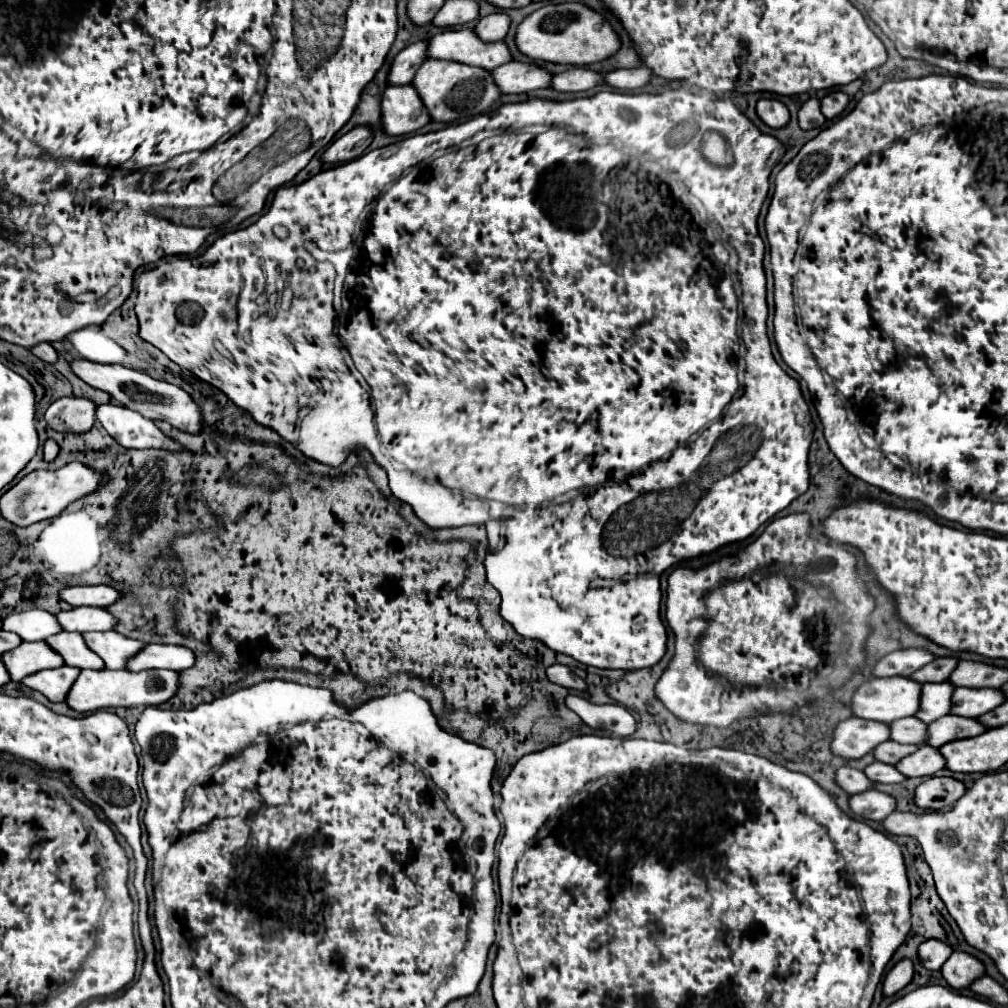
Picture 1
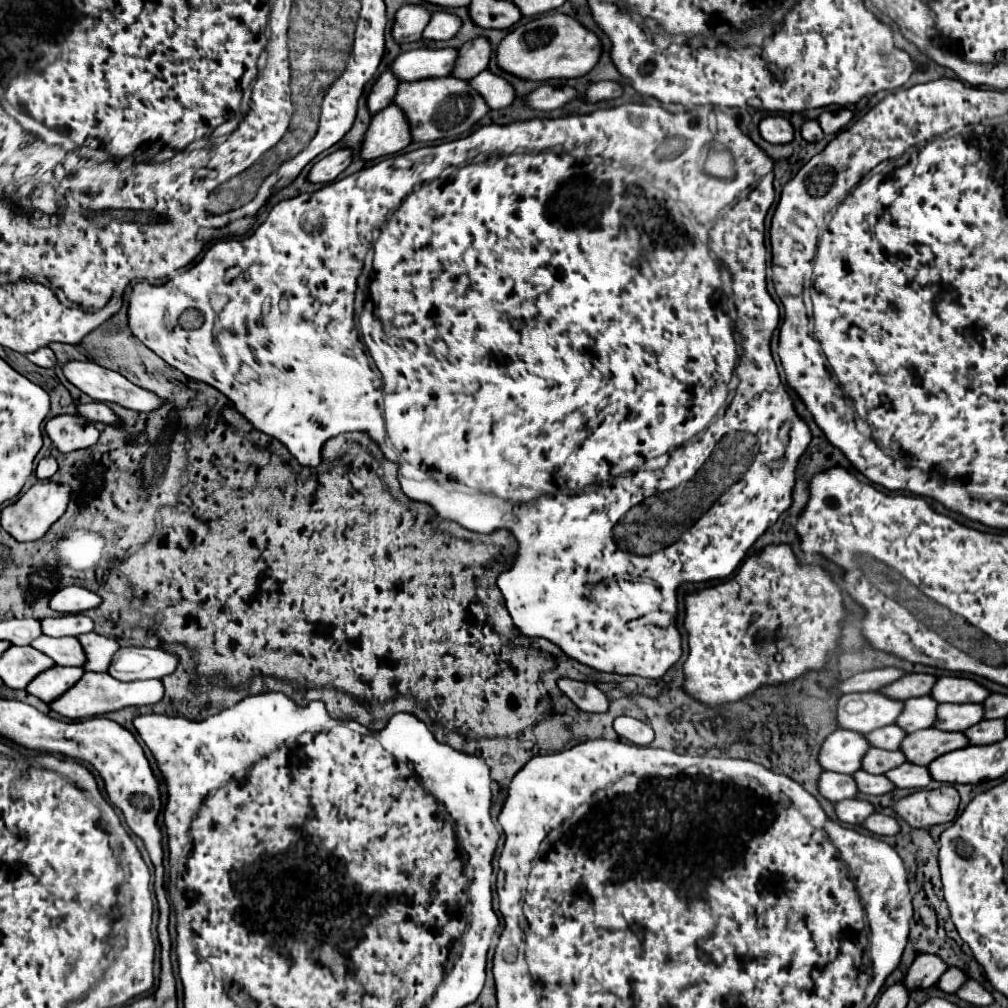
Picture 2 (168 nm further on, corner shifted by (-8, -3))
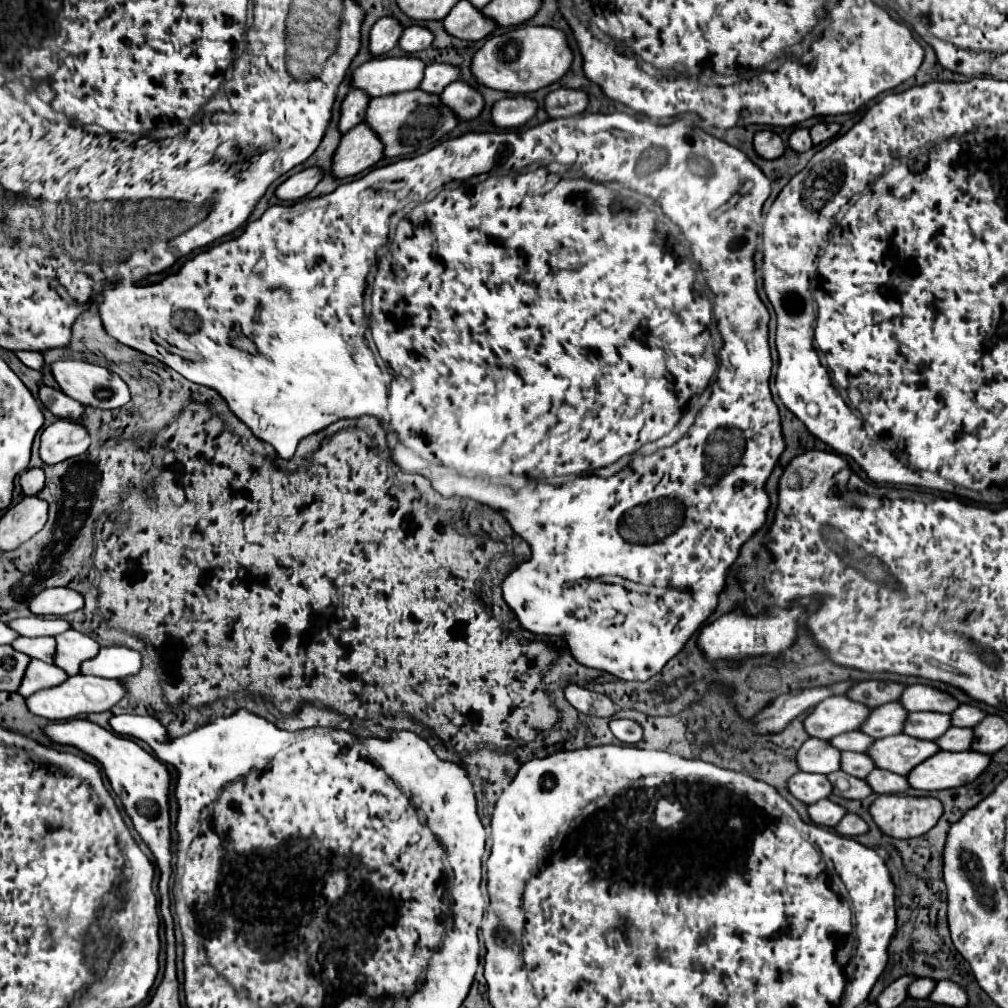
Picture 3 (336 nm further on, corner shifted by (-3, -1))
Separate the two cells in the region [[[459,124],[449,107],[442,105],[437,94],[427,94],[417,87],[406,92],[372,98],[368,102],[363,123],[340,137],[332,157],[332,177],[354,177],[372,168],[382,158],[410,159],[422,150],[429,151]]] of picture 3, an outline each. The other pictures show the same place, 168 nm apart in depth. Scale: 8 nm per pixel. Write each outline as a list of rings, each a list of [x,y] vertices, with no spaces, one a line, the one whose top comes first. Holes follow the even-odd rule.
[[[417,87],[406,92],[372,98],[368,102],[363,123],[368,125],[374,134],[380,138],[382,145],[384,145],[383,158],[410,159],[410,157],[419,155],[419,152],[422,152],[422,150],[429,151],[431,147],[441,143],[443,141],[442,138],[451,133],[459,124],[459,120],[453,111],[449,110],[449,107],[442,105],[439,95],[427,94]]]
[[[357,124],[340,137],[332,157],[332,177],[344,179],[365,172],[383,158],[383,148],[368,125]]]

